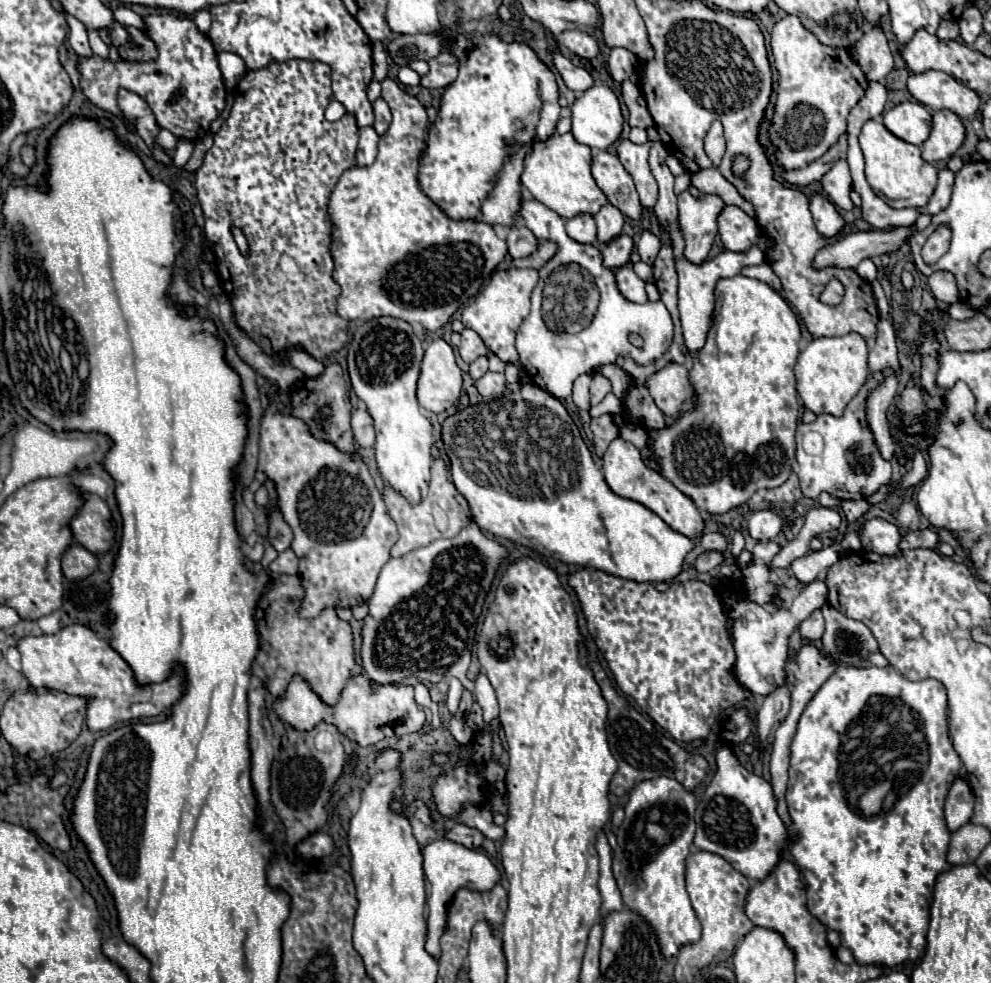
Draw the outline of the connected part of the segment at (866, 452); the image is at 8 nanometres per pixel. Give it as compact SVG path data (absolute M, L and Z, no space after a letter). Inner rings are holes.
M872 372L862 386L862 390L854 396L854 400L846 406L846 412L840 418L820 414L812 424L800 424L796 432L798 442L798 478L800 488L806 498L818 500L820 492L828 492L834 498L840 500L854 500L854 498L868 498L876 494L882 486L890 484L890 462L886 462L880 454L880 448L874 440L874 434L866 422L864 408L866 398L884 382L882 372ZM808 432L818 432L824 440L824 450L818 456L810 456L802 448L802 436Z

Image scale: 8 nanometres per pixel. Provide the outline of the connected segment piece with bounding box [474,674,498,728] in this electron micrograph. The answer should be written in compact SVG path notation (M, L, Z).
M484 674L478 676L474 686L476 686L476 690L474 690L476 692L476 700L478 700L478 704L484 710L484 728L488 728L490 720L498 716L498 700L494 696L494 688L490 686L490 680Z

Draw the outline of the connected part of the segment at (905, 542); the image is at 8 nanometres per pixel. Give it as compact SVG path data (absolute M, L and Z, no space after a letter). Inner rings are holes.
M926 528L926 530L918 530L918 532L908 532L902 540L900 540L900 550L910 550L910 548L938 548L940 544L940 536L934 528Z

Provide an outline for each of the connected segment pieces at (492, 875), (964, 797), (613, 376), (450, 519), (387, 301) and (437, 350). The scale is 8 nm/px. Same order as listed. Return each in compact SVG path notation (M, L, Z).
M440 838L422 848L424 856L424 874L432 884L430 896L428 896L428 940L426 940L426 950L434 956L440 958L440 936L446 928L446 906L452 900L454 892L458 888L470 888L470 890L490 890L498 880L500 872L496 866L490 862L490 858L484 852L468 850L462 844L454 844L452 840Z
M958 776L948 792L946 808L944 808L948 830L956 832L964 824L968 824L972 816L972 808L974 808L974 792L968 780L964 776Z
M616 364L604 366L604 368L600 370L600 374L610 380L613 393L621 402L624 402L624 396L626 396L630 384L632 384L630 376L628 376L624 370L620 370Z
M434 458L434 462L432 462L432 482L430 482L428 496L424 500L420 500L416 506L412 506L400 492L394 492L394 488L390 488L390 484L384 484L384 502L400 532L400 540L392 546L392 556L404 556L438 538L454 538L466 524L470 524L468 502L454 488L452 480L448 478L448 468L442 458Z
M386 78L382 80L382 98L388 102L390 110L392 110L392 122L390 122L390 128L384 136L380 136L380 152L378 152L378 158L372 166L352 166L350 170L346 170L342 174L342 178L338 180L332 196L330 196L330 204L328 204L328 218L332 220L332 244L330 244L330 254L332 254L332 260L334 260L334 272L332 272L332 278L334 282L340 286L340 294L336 298L336 306L338 306L338 314L340 318L348 320L348 322L354 322L354 320L370 320L370 318L380 318L380 316L394 316L394 318L402 318L406 320L408 324L422 324L426 330L440 330L448 320L450 316L460 308L460 304L464 304L468 298L472 298L490 278L492 270L504 260L506 256L506 242L500 240L496 236L496 232L492 230L490 224L484 224L484 222L476 222L476 220L450 220L448 216L444 216L444 212L420 190L418 186L418 180L416 180L416 174L418 174L418 156L420 152L424 150L424 140L426 140L426 128L428 128L428 114L426 114L426 108L422 106L422 102L416 98L416 96L410 96L406 94L396 80L392 78Z
M442 338L430 342L424 352L418 380L418 402L430 412L446 412L462 394L462 372L456 364L454 350Z

